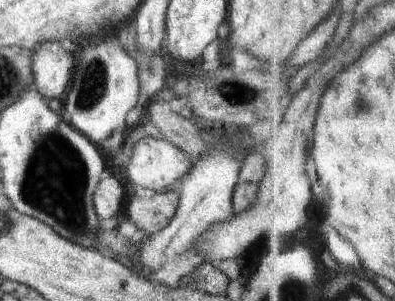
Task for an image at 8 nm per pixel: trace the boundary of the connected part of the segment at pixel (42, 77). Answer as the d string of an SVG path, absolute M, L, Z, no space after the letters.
M46 41L31 51L30 68L34 86L47 101L55 96L62 99L70 84L77 60L72 52L66 50L65 45Z

